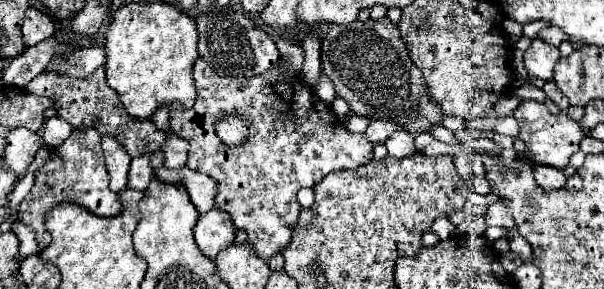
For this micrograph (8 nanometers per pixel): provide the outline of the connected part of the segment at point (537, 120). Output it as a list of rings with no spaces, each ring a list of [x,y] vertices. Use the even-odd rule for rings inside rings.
[[[534,100],[520,102],[520,106],[512,112],[512,116],[520,124],[518,138],[526,144],[522,158],[526,158],[530,164],[542,164],[542,166],[552,166],[552,168],[564,170],[570,156],[578,150],[578,144],[584,138],[580,124],[570,120],[564,112],[552,114],[546,104],[540,104],[540,102],[534,102]]]

